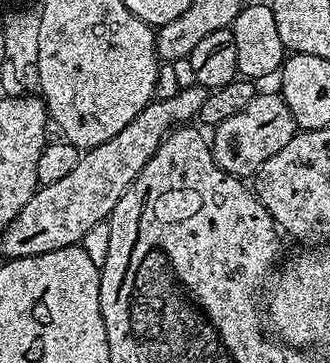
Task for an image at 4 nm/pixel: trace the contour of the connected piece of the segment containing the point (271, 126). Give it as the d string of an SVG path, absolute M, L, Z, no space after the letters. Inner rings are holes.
M259 90L256 91L253 102L245 106L245 110L240 110L233 114L233 118L225 118L225 122L214 125L215 137L212 135L209 143L213 158L217 166L221 166L221 170L231 176L251 178L259 171L260 166L269 162L273 154L277 154L277 150L283 149L293 139L296 131L295 119L289 112L289 106L285 106L282 95L275 90Z

